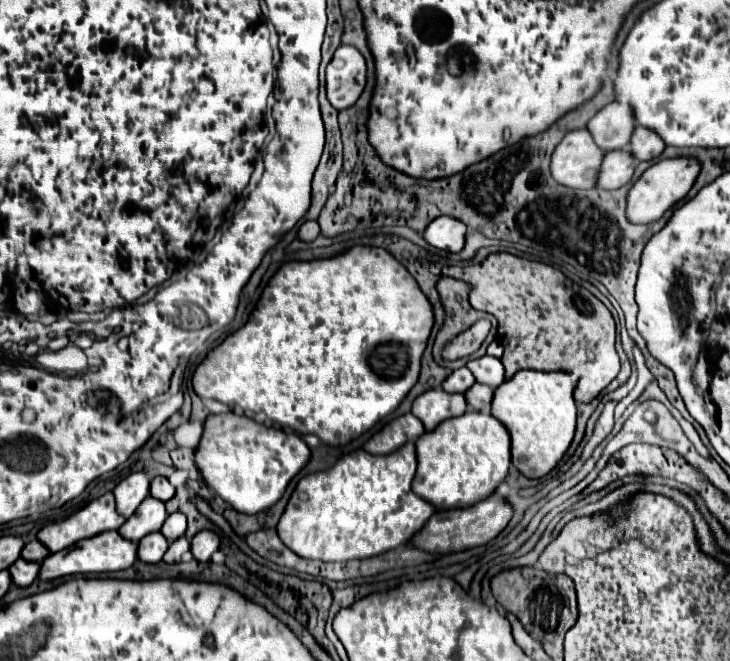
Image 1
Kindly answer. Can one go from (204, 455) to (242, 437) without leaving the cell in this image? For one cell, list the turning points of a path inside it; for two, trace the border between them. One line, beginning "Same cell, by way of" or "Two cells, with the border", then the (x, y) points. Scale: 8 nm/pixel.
Same cell, by way of (212, 440)

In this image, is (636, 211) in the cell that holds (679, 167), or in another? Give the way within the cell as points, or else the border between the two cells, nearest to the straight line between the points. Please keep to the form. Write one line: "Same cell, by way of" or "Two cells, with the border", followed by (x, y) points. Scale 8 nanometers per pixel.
Same cell, by way of (658, 188)

